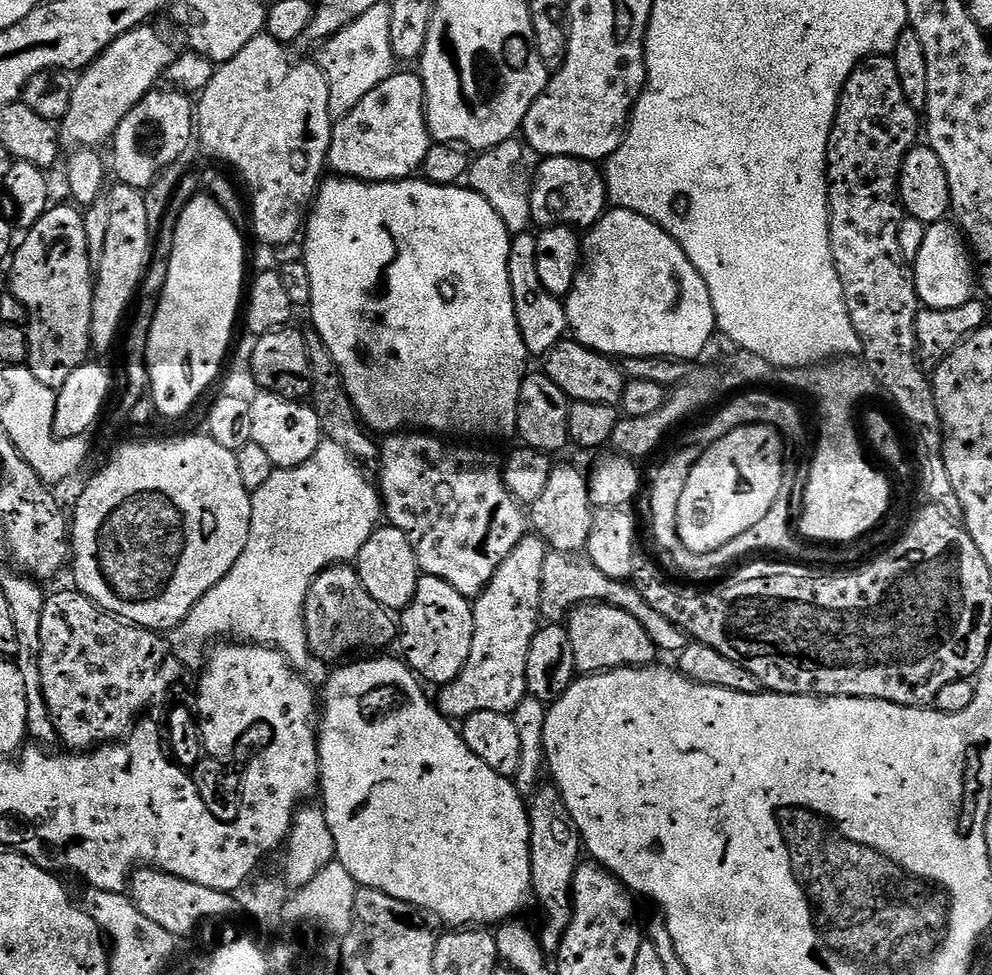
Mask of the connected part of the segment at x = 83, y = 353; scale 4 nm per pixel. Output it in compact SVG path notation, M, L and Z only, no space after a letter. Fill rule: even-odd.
M49 207L48 211L38 218L36 225L23 233L24 241L19 241L14 255L11 257L12 286L10 292L21 300L22 306L28 312L26 327L30 354L27 368L32 371L38 382L59 390L89 359L88 352L93 351L92 346L92 290L94 287L94 265L88 256L86 246L86 226L81 209Z

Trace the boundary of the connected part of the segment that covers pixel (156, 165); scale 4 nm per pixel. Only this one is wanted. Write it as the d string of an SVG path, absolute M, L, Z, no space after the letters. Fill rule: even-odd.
M153 90L137 102L122 118L118 130L112 135L110 168L115 179L141 190L148 187L164 172L191 144L194 144L194 104L179 90L160 92Z

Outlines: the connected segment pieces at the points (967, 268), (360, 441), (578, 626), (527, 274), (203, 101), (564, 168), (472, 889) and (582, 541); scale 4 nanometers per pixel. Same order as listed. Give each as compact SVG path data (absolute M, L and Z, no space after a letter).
M943 219L937 224L927 225L926 239L922 241L922 250L918 250L918 258L914 262L914 275L916 293L925 308L950 310L973 299L974 260L965 237L955 223Z
M315 330L307 331L304 335L307 344L307 352L310 354L310 366L312 376L312 395L310 403L318 414L323 435L346 449L352 456L361 461L375 461L379 457L379 443L364 428L353 406L348 391L345 389L344 379L333 355L325 347Z
M589 602L572 609L566 617L576 671L580 674L611 672L614 668L646 668L658 660L656 643L642 630L638 618L609 604Z
M531 231L517 232L512 236L508 269L510 270L510 290L514 302L514 314L518 318L518 330L526 346L529 357L547 357L558 342L569 335L568 315L564 309L564 300L550 294L538 278L538 242Z
M267 34L258 35L245 48L238 50L238 54L234 54L232 60L219 65L213 71L210 82L198 96L198 144L204 147L206 155L213 156L216 159L213 161L219 162L229 169L237 168L240 171L241 178L248 183L248 188L252 191L252 200L250 196L252 224L256 227L257 238L264 244L288 244L296 235L296 239L301 235L310 215L310 209L315 201L317 191L322 183L322 177L325 175L323 172L326 172L334 123L334 117L330 114L330 86L326 74L320 69L319 63L315 59L299 60L298 57L291 56L288 52L291 52L289 45L281 44L279 40L275 40L273 36Z
M545 156L539 163L527 193L533 225L587 230L593 228L609 211L608 184L603 171L593 161L573 156Z
M376 654L371 658L360 658L355 662L345 663L343 666L337 667L335 669L337 672L325 682L324 692L322 688L322 719L318 724L318 735L320 738L319 791L322 793L322 796L324 792L322 807L324 809L326 822L330 822L330 830L334 834L334 842L336 843L336 860L342 866L346 866L346 870L350 870L350 874L356 879L357 885L359 885L360 888L382 890L386 894L390 894L390 898L398 898L402 902L414 905L415 908L427 910L433 917L436 915L442 923L448 924L444 926L447 926L452 930L463 930L469 926L499 926L505 921L519 917L521 915L520 911L522 911L528 903L533 903L534 900L534 893L532 891L532 858L530 856L530 822L528 821L528 804L526 803L525 797L520 794L515 783L513 783L509 777L498 774L494 770L490 770L490 766L486 766L486 762L482 762L482 758L478 758L478 754L474 754L474 750L470 750L470 746L466 746L461 729L457 727L457 725L453 723L449 717L443 716L443 714L440 713L439 707L437 707L434 703L433 697L431 700L431 698L424 693L425 685L422 683L420 677L404 663L403 659L396 657L395 660L394 657L388 655L392 654Z
M557 463L550 474L550 482L546 482L546 490L542 490L538 502L530 506L530 524L535 535L551 551L580 554L588 546L593 511L589 477L585 473L583 476L572 464Z

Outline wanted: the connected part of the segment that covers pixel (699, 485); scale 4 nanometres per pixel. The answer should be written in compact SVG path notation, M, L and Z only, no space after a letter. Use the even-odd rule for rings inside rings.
M751 424L750 426L742 426L738 430L734 430L734 434L726 434L726 438L711 441L705 447L704 453L690 472L690 476L686 481L686 488L682 493L681 502L678 504L678 534L682 538L686 550L694 550L698 554L706 554L707 552L718 550L718 546L726 546L726 542L731 542L733 538L738 538L738 534L751 532L757 522L762 522L762 518L766 518L766 514L770 514L770 506L774 506L778 494L785 491L786 488L786 485L784 485L784 440L785 437L776 428L771 428L765 424Z

